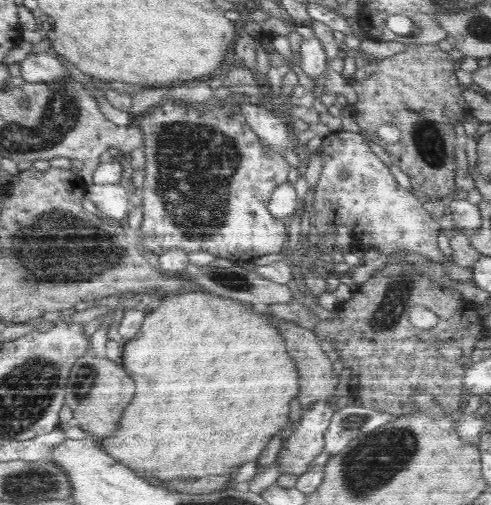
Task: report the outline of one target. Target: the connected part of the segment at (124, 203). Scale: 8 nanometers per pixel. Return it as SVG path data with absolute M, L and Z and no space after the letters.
M123 183L95 184L85 187L85 197L89 198L97 207L99 214L119 222L128 214L131 201Z

